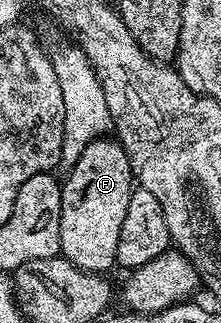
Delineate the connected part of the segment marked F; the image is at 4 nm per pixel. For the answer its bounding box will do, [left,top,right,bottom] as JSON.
[59,140,133,275]

